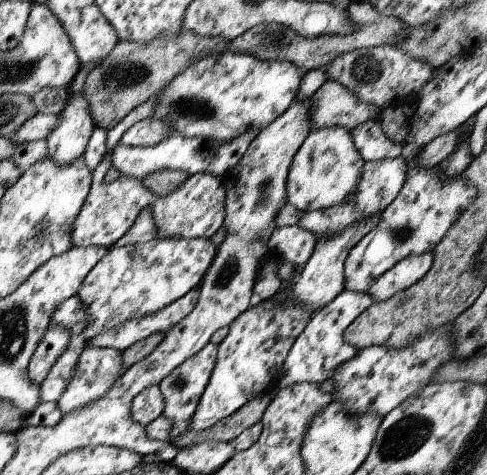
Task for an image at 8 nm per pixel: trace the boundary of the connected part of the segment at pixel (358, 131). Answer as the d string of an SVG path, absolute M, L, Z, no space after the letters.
M381 116L371 117L350 130L355 148L364 161L392 159L402 154L402 143L396 143L381 129Z

